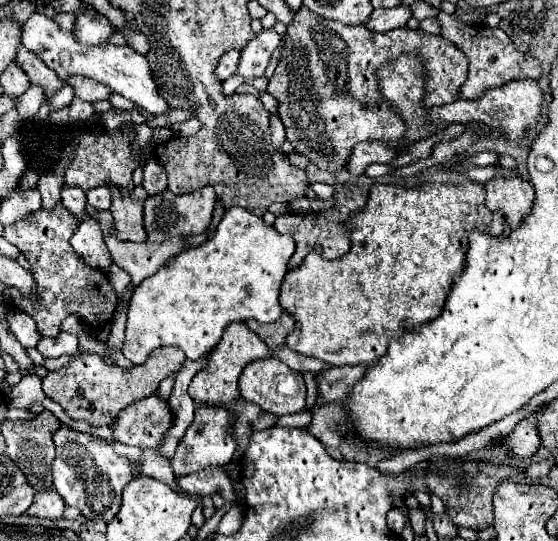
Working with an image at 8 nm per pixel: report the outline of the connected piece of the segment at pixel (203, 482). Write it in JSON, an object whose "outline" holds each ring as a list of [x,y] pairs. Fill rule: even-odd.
{"outline":[[[218,467],[218,469],[200,469],[190,475],[176,477],[176,485],[182,491],[196,493],[200,497],[220,493],[226,501],[234,501],[234,489],[230,483],[230,477]]]}

